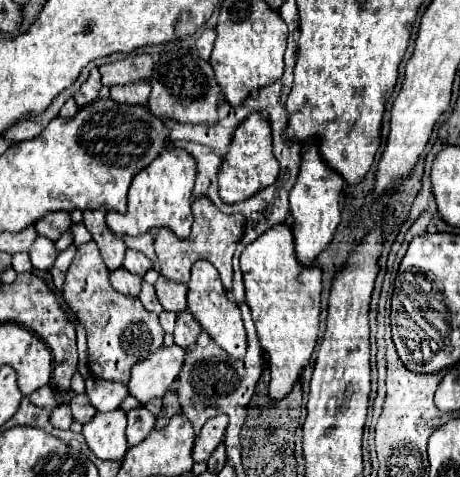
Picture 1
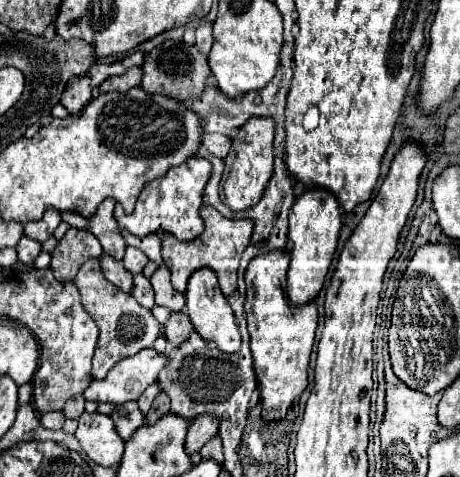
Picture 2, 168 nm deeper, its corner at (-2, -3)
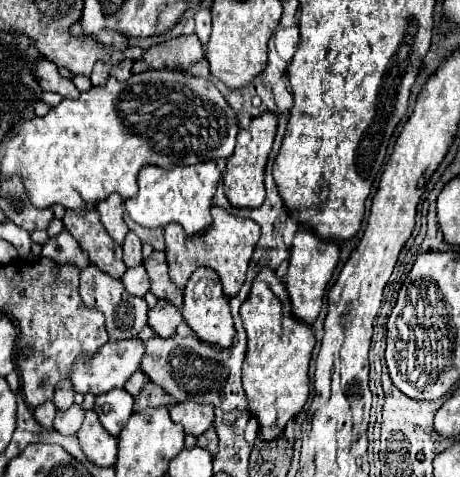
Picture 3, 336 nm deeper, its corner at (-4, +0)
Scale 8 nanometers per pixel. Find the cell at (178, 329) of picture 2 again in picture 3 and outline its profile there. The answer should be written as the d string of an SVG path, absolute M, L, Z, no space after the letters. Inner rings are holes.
M159 300L157 306L155 306L155 308L149 308L149 312L147 312L147 324L149 324L149 326L153 328L153 332L155 332L157 336L161 336L161 338L173 336L177 324L179 324L181 320L183 320L183 318L181 318L181 312L179 312L173 304L169 304L169 302L165 302L165 300Z

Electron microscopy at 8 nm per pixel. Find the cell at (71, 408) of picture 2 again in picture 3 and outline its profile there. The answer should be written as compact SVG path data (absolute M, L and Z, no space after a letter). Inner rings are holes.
M61 380L59 386L55 388L55 394L53 394L53 404L59 408L59 410L67 410L69 406L73 406L73 388L71 388L71 382L69 380Z

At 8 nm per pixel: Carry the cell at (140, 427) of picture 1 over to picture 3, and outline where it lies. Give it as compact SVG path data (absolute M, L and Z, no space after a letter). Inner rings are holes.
M115 388L105 394L99 394L95 396L93 412L97 412L103 428L111 436L117 436L125 426L125 422L129 420L129 416L133 414L133 396L123 388Z

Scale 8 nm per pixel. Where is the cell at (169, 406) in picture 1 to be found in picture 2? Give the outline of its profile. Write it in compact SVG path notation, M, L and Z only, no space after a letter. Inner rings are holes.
M161 391L157 397L155 397L155 401L153 401L153 407L151 407L151 411L145 415L147 419L145 419L145 423L147 425L153 425L155 421L159 421L163 415L167 415L169 413L169 397Z

